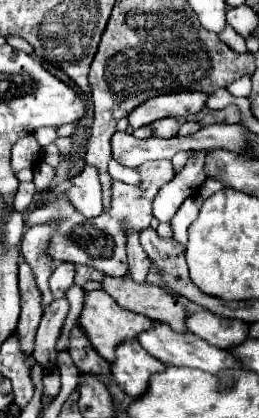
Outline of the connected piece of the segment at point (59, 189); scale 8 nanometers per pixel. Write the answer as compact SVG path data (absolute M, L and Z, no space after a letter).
M84 167L84 171L74 179L68 179L44 191L38 197L36 207L44 207L48 201L56 197L66 197L74 205L74 209L86 219L98 217L102 213L102 191L98 183L98 171L94 171L94 167Z

